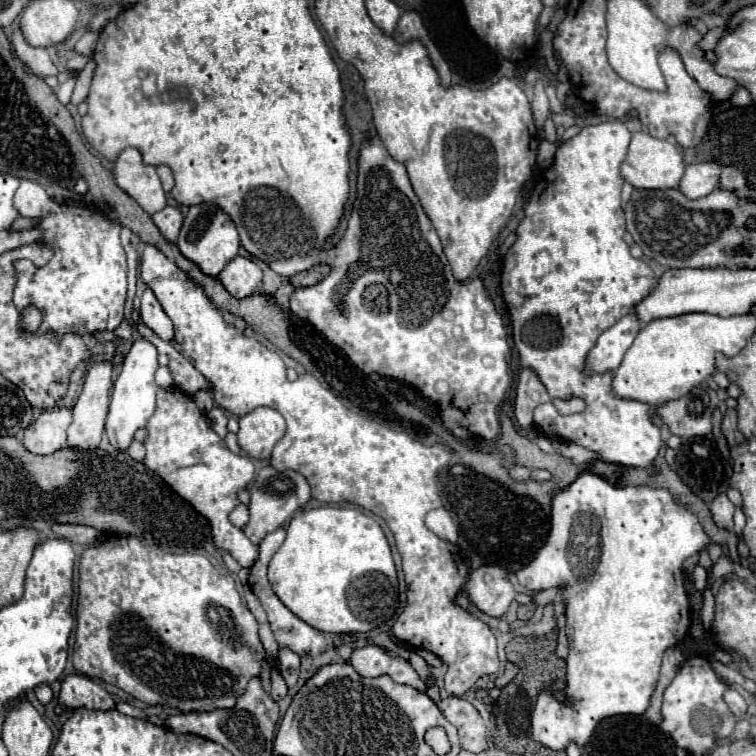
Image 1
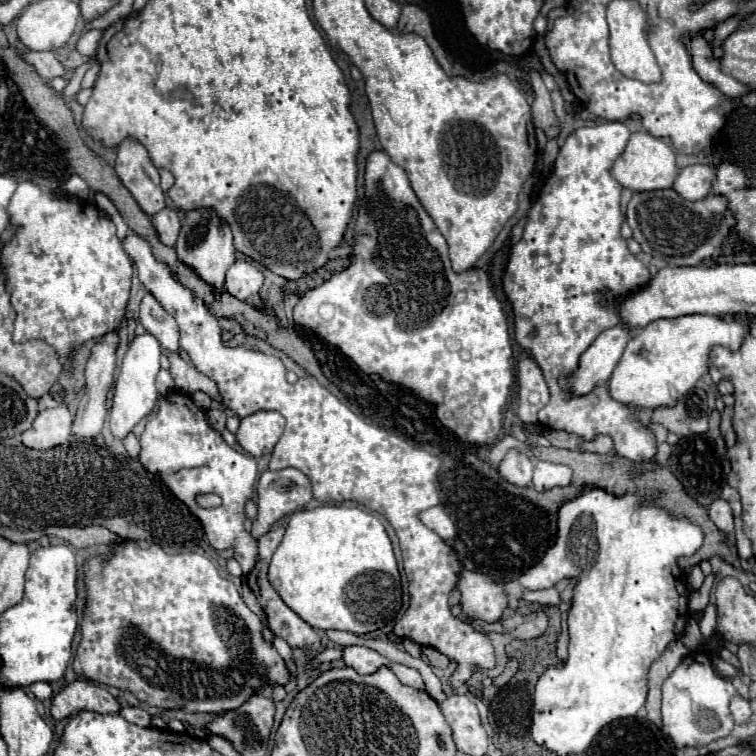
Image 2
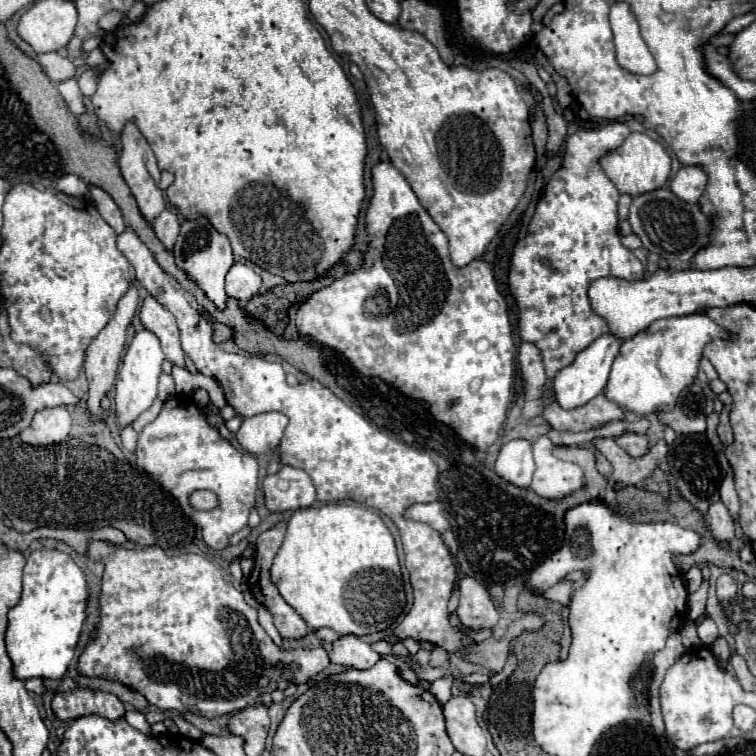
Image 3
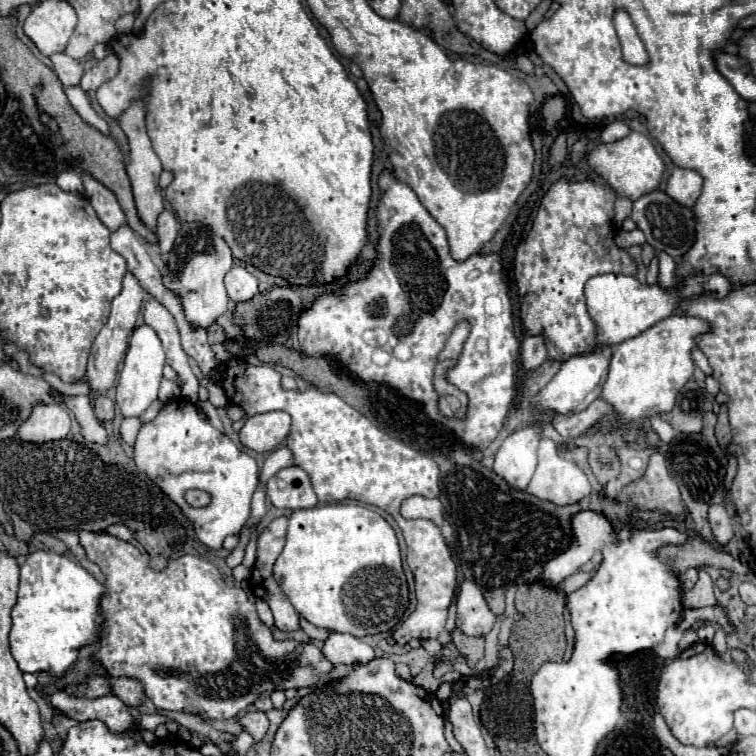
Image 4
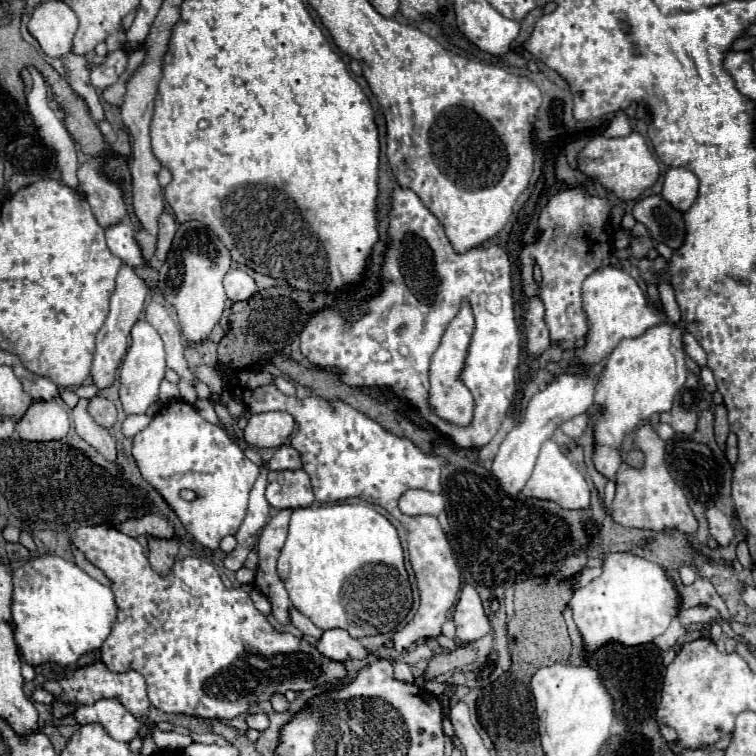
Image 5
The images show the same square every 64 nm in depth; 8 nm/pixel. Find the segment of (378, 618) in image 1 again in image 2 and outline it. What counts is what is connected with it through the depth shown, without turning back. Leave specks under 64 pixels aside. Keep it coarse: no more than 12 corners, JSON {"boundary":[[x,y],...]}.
{"boundary":[[298,510],[268,580],[320,630],[402,606],[378,512]]}

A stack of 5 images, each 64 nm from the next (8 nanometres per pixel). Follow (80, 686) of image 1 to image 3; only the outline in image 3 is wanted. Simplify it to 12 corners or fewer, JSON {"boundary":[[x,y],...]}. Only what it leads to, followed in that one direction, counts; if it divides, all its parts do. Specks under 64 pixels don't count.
{"boundary":[[92,688],[60,692],[54,716],[76,720],[98,714],[124,716],[124,704],[110,692]]}

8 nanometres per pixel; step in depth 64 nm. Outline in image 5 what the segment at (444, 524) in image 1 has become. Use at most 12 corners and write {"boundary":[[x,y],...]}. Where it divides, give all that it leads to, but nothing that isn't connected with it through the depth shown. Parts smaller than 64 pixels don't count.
{"boundary":[[408,490],[400,498],[406,516],[438,516],[444,498],[426,490]]}

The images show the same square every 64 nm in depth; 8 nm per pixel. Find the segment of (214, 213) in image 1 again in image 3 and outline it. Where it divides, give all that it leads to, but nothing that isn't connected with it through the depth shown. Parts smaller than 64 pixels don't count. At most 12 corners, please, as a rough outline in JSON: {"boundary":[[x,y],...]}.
{"boundary":[[206,216],[184,220],[176,264],[224,310],[232,246]]}

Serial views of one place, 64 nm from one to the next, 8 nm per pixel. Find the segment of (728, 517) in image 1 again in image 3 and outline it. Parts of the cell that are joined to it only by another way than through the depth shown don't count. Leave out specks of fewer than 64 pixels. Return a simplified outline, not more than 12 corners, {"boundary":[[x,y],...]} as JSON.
{"boundary":[[722,502],[708,510],[718,540],[734,540],[734,520]]}

